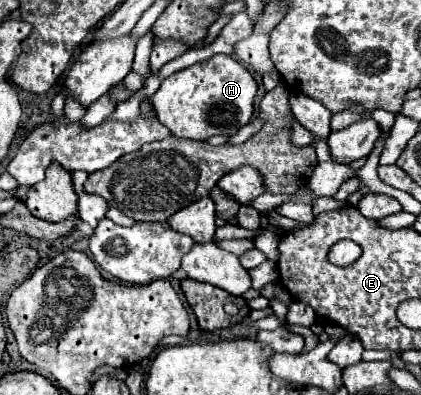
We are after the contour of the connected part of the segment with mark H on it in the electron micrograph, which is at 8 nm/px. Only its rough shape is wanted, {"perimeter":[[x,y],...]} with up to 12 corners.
{"perimeter":[[212,55],[152,95],[176,137],[234,135],[250,123],[256,81]]}

